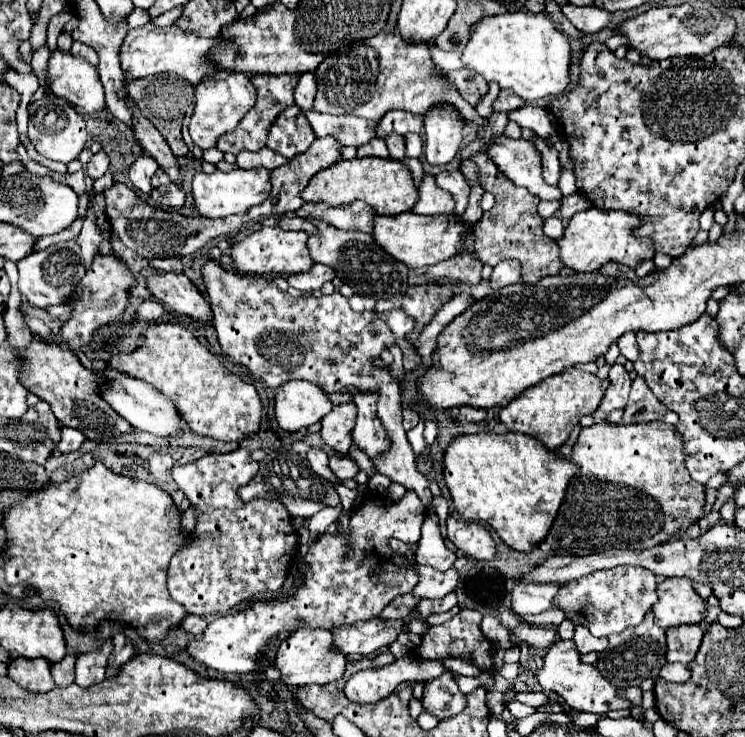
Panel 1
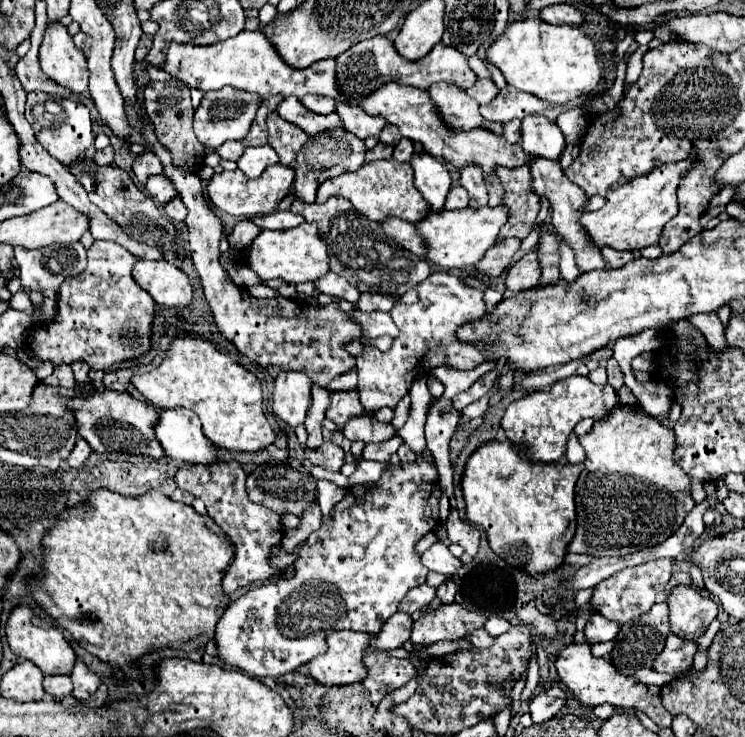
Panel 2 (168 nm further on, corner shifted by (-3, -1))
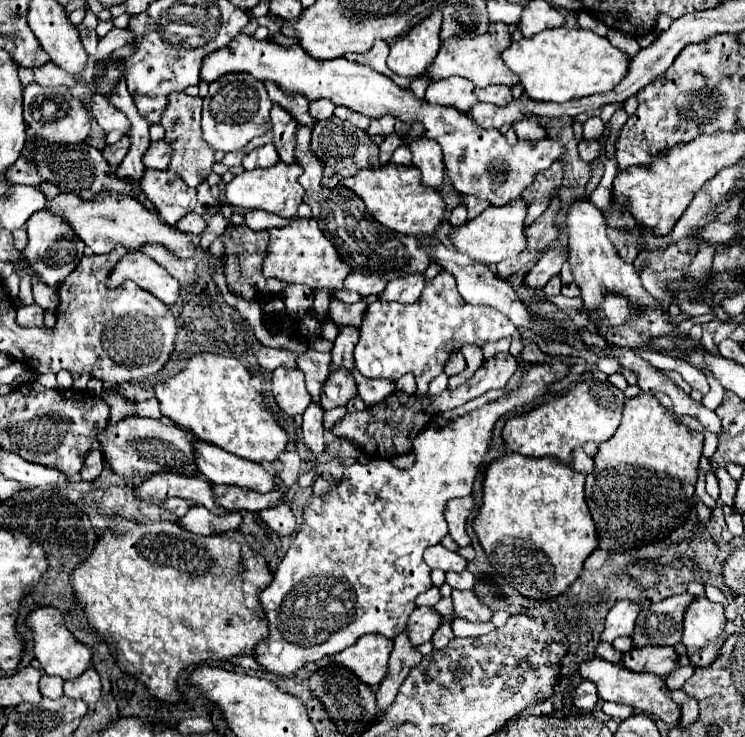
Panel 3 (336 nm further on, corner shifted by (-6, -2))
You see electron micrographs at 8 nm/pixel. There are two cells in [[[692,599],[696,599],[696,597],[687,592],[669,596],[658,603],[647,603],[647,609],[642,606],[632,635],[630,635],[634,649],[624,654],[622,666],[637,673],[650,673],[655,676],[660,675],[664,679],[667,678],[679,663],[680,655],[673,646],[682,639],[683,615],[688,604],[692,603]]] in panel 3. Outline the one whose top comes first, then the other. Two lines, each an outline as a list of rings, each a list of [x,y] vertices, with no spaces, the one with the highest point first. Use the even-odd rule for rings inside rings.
[[[683,593],[680,595],[669,596],[658,603],[647,603],[640,608],[635,627],[632,632],[632,646],[633,648],[642,649],[648,646],[674,646],[680,642],[683,634],[683,615],[692,603],[692,599],[696,599],[693,594]]]
[[[673,646],[634,648],[622,657],[622,666],[630,671],[660,675],[665,679],[677,667],[679,657],[679,653]]]

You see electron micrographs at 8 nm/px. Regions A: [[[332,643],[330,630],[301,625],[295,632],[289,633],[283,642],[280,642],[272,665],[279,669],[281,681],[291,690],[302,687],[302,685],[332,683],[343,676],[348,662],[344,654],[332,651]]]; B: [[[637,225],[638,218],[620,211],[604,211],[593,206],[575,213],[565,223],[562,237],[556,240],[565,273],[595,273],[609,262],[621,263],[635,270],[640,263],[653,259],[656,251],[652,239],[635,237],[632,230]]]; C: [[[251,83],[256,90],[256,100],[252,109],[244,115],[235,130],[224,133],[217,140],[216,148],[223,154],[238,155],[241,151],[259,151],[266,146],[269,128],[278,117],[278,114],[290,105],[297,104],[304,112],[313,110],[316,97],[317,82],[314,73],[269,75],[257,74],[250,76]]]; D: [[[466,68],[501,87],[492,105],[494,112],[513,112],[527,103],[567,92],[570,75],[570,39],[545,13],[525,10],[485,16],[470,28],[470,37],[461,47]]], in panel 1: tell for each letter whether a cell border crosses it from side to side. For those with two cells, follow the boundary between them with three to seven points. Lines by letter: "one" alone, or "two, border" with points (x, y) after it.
A: one
B: one
C: two, border (300, 74), (293, 90), (294, 103)
D: two, border (501, 90), (507, 88), (527, 102)

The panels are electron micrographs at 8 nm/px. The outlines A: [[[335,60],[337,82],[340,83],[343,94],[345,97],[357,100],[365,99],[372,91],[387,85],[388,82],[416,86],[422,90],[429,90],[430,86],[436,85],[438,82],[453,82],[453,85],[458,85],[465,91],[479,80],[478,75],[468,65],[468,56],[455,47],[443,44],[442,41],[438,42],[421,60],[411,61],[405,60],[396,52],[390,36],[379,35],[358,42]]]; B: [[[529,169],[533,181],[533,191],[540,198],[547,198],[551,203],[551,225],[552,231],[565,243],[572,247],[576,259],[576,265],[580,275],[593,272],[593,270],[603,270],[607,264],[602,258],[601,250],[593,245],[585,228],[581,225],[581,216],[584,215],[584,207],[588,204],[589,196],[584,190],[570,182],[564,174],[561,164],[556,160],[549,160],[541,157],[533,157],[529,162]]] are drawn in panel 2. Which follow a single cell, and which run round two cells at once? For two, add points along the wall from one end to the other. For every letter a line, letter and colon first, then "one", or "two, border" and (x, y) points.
A: one
B: one

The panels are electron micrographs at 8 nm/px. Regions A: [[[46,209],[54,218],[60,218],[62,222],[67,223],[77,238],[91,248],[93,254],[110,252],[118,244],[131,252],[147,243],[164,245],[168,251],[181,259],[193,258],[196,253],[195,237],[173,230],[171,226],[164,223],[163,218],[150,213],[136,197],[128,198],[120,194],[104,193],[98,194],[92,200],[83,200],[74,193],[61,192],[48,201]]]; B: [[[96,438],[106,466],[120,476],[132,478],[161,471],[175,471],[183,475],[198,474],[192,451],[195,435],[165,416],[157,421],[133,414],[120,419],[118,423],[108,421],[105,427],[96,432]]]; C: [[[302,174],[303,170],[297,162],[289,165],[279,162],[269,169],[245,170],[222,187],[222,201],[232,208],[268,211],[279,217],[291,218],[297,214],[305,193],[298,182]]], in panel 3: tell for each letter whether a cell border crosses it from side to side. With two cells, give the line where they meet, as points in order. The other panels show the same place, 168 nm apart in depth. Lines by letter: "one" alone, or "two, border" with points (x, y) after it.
A: one
B: one
C: one

